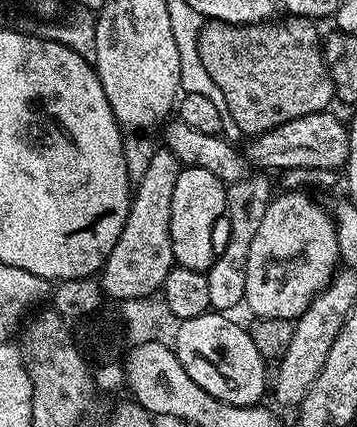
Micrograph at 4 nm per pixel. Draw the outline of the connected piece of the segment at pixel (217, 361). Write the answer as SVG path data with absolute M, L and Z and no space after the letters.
M210 310L199 314L199 318L180 321L176 325L177 337L171 340L171 347L179 362L183 362L183 370L187 370L191 382L203 386L203 390L207 390L213 398L219 398L219 402L252 408L262 403L261 395L267 392L267 362L259 350L255 350L248 327L240 328L233 318L224 312Z

